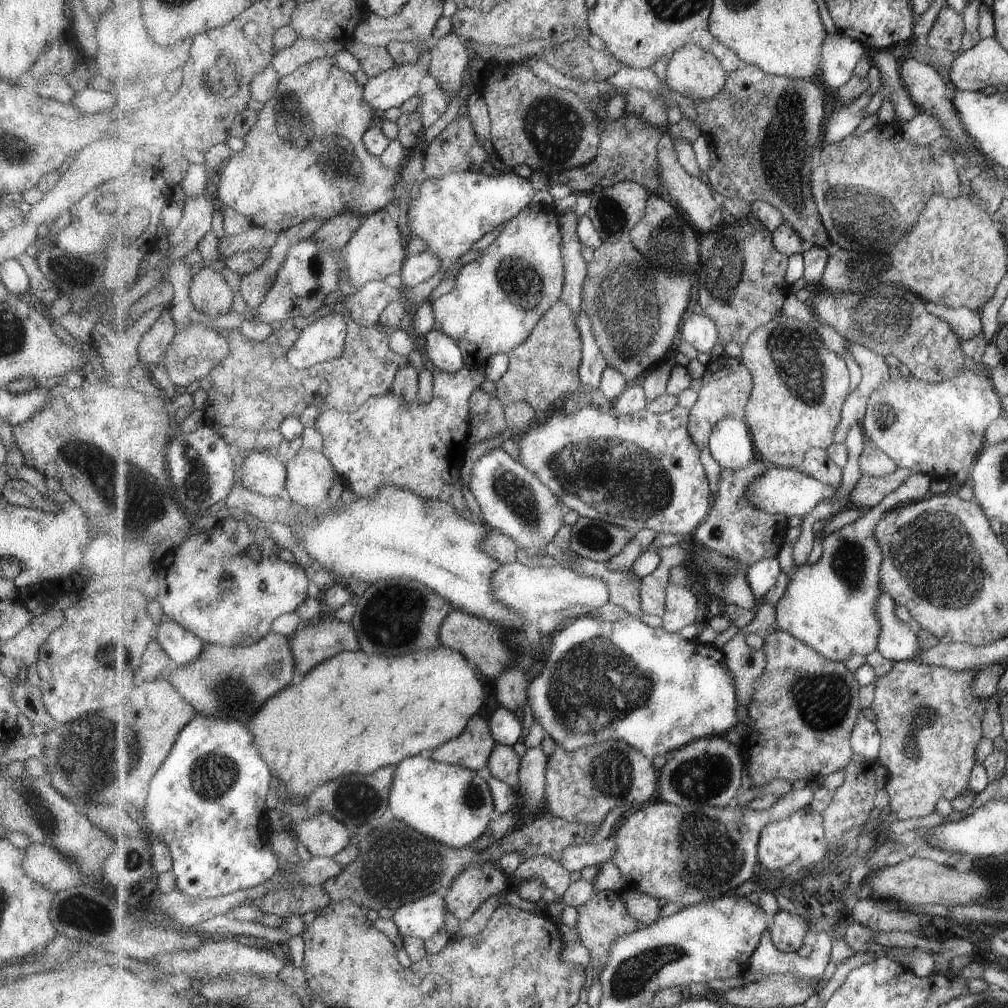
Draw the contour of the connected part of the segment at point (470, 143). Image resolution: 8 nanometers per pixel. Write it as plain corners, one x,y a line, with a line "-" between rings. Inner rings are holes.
464,114
457,116
430,142
423,163
430,179
442,177
449,169
486,169
485,158
485,148
477,140
469,116

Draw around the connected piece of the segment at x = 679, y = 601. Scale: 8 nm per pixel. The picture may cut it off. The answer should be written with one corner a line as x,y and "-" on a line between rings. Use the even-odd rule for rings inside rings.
669,584
666,588
667,610
662,616
664,627
672,633
679,633
698,617
699,596
689,586

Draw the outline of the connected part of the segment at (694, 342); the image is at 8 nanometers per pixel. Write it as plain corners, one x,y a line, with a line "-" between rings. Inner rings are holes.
690,313
681,327
682,340
699,352
711,352
720,340
717,323
705,314

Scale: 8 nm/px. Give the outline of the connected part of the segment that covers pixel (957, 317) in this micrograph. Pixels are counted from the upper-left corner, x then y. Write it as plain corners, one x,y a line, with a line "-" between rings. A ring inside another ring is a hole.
929,301
925,304
929,312
952,325
961,340
971,340
983,332
979,311
969,307
946,307

